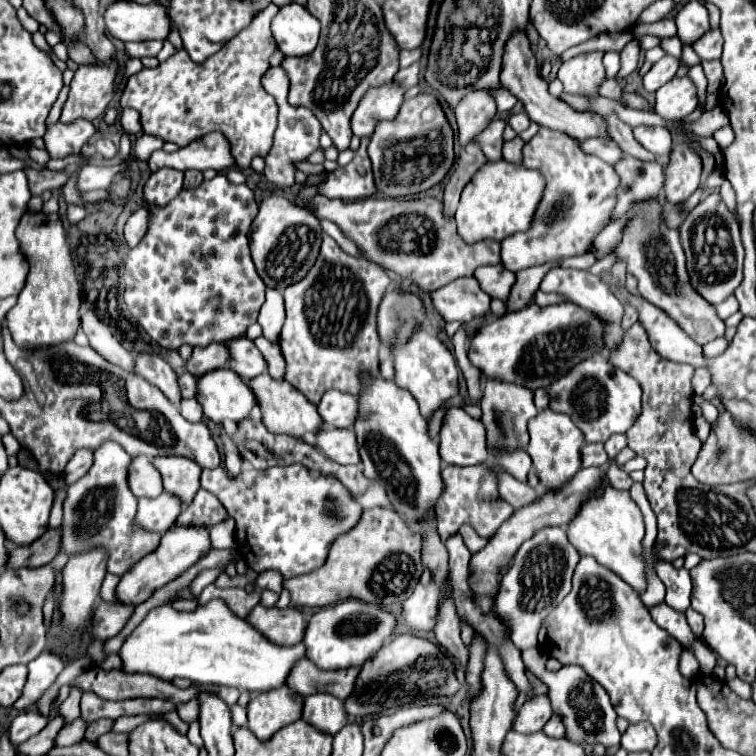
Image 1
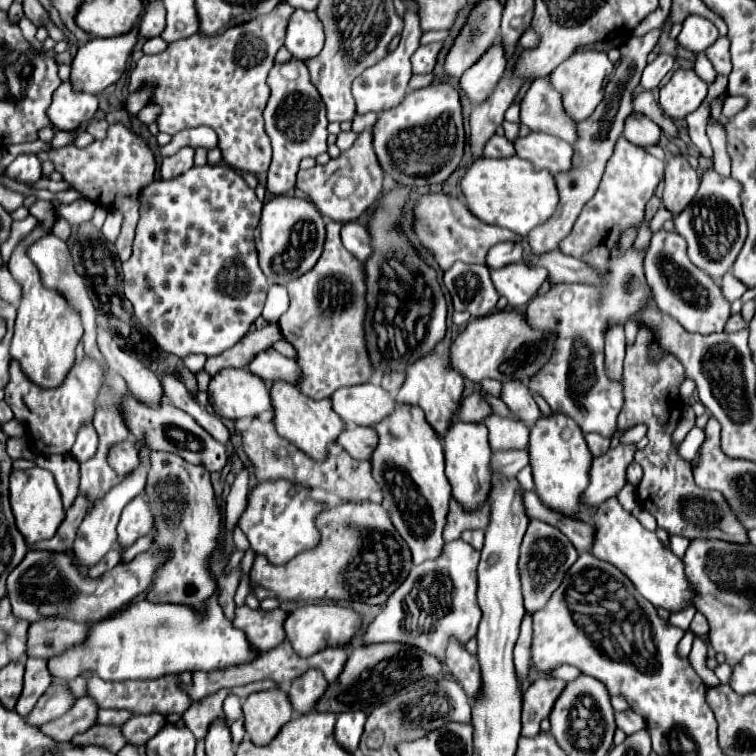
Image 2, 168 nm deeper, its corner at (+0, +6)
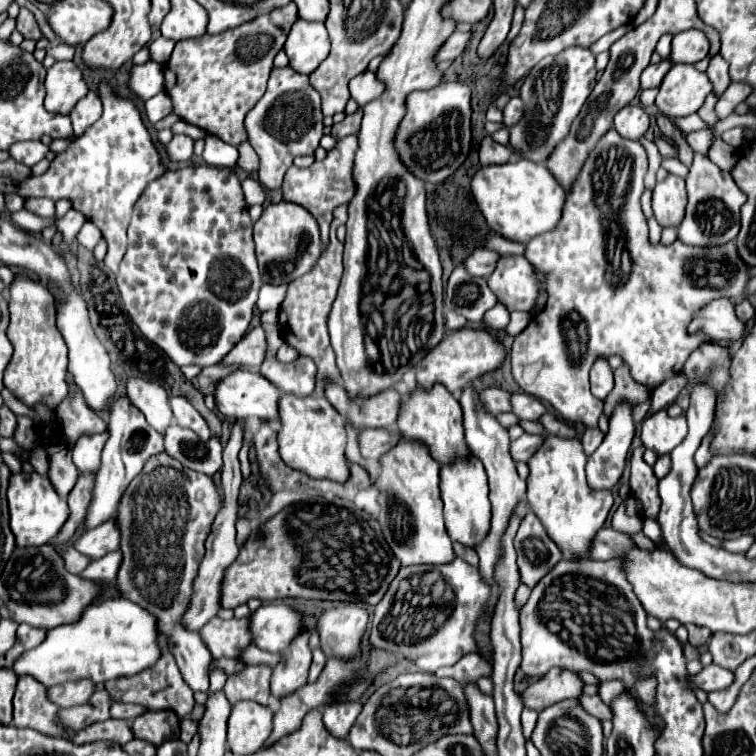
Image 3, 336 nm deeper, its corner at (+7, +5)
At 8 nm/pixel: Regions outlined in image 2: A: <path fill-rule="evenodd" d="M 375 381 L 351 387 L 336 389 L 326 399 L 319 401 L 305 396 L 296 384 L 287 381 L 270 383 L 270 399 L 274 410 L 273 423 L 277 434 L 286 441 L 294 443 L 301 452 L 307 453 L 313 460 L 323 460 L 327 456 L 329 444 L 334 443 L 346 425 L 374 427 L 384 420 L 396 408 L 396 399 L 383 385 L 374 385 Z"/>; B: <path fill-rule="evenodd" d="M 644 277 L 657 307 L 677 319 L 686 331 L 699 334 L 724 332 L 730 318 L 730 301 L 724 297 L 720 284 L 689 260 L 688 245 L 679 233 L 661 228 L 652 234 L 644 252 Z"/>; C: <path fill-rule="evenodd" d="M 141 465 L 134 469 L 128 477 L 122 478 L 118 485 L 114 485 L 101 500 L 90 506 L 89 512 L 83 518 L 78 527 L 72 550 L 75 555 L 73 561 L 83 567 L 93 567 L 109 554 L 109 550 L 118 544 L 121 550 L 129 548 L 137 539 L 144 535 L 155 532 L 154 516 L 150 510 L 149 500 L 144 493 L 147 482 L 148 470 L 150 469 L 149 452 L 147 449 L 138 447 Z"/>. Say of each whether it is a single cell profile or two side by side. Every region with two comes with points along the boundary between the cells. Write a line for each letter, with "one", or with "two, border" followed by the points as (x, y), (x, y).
A: two, border (328, 397), (332, 410), (346, 424)
B: one
C: two, border (143, 492), (135, 496), (120, 512), (115, 529), (118, 543)

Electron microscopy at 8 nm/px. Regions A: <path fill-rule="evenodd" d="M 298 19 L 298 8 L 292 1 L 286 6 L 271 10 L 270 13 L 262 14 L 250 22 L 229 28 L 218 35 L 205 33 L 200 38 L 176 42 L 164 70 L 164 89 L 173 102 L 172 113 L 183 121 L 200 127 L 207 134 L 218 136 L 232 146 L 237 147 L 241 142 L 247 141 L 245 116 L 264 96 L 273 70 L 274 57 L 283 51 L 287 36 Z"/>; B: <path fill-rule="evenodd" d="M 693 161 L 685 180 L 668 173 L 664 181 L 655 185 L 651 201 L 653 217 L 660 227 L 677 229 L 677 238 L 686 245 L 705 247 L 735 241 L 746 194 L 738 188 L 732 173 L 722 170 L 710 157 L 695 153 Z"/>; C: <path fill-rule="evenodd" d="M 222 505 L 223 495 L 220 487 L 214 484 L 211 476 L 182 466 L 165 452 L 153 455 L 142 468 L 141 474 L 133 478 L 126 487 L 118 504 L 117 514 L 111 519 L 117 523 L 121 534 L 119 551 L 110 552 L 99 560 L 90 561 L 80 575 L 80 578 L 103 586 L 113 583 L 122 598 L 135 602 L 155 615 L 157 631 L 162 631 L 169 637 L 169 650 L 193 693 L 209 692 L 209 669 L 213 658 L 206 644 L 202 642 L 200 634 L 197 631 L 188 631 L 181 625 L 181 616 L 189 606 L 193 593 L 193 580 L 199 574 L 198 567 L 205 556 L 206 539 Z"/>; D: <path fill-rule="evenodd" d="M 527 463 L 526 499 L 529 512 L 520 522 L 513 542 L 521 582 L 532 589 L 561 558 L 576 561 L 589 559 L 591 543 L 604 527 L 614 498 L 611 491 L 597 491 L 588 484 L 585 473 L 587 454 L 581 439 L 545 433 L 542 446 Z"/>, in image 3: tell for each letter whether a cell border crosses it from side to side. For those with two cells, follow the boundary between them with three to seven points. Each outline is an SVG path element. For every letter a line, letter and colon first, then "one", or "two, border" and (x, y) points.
A: one
B: two, border (685, 180), (686, 204), (681, 222), (677, 228)
C: two, border (119, 551), (121, 560), (114, 583)
D: two, border (529, 511), (537, 517), (543, 529), (558, 546), (563, 556)

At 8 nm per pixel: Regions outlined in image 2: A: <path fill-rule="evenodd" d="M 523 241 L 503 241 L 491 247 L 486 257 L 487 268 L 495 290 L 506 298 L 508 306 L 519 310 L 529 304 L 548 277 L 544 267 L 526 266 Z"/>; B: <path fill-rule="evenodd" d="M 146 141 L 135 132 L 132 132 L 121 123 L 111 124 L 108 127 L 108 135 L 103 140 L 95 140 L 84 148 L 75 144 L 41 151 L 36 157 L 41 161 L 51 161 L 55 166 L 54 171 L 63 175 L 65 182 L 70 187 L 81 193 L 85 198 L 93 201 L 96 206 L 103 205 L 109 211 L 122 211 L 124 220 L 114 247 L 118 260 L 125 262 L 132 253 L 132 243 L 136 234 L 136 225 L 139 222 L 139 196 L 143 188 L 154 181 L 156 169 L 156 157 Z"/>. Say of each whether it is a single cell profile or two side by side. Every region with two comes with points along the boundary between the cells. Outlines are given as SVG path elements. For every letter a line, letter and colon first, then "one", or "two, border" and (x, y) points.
A: two, border (522, 261), (511, 262), (498, 268), (490, 268)
B: one

